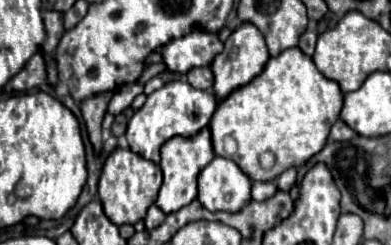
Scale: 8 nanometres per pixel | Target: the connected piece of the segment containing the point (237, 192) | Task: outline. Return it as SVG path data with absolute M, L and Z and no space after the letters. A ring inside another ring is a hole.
M215 157L199 173L199 201L209 211L239 211L249 199L251 179L225 157Z

